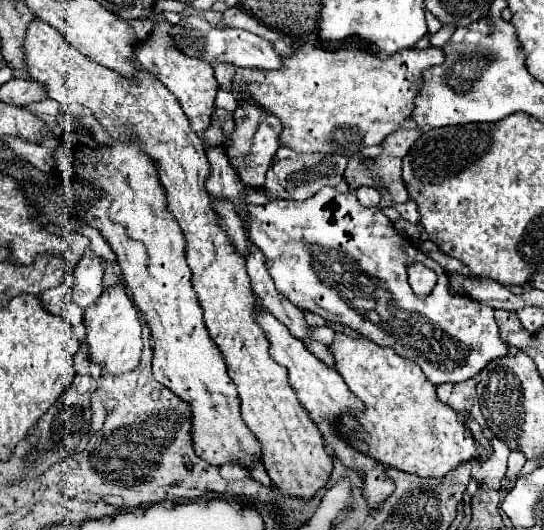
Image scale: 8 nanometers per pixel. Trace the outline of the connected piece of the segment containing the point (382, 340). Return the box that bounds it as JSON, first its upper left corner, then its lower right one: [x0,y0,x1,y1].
[244,188,510,386]

